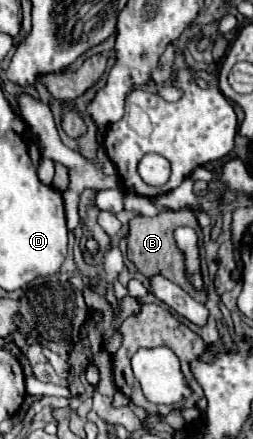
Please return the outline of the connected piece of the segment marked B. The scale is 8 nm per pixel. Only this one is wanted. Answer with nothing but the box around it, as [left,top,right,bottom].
[127,210,205,302]

